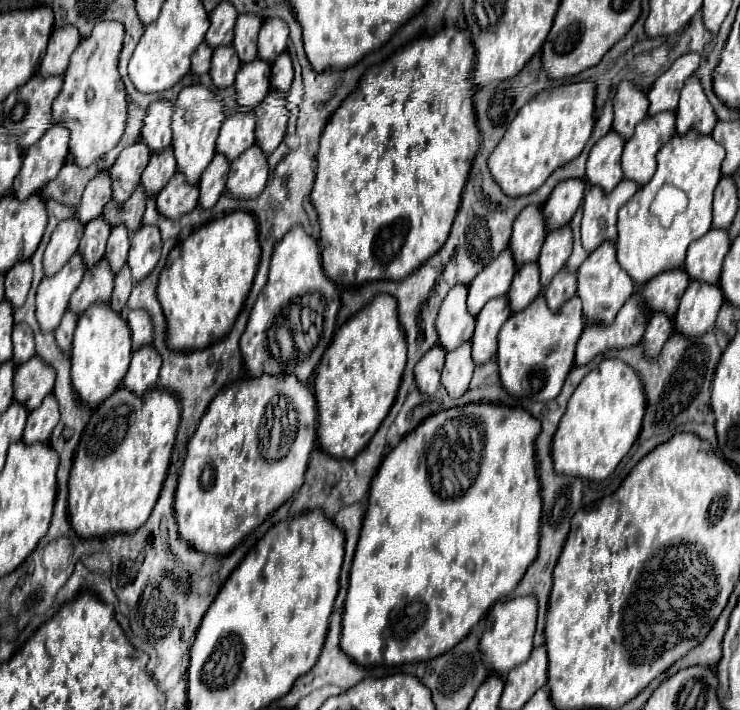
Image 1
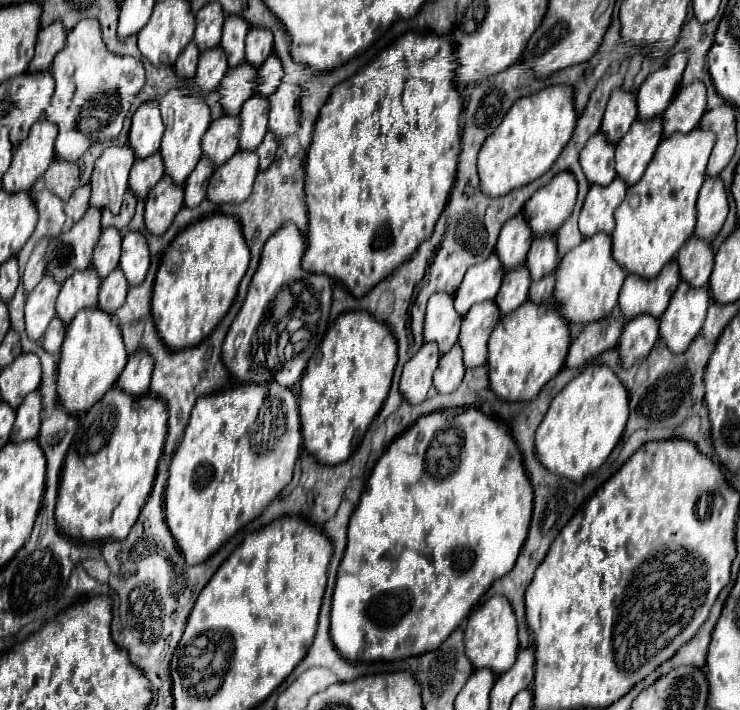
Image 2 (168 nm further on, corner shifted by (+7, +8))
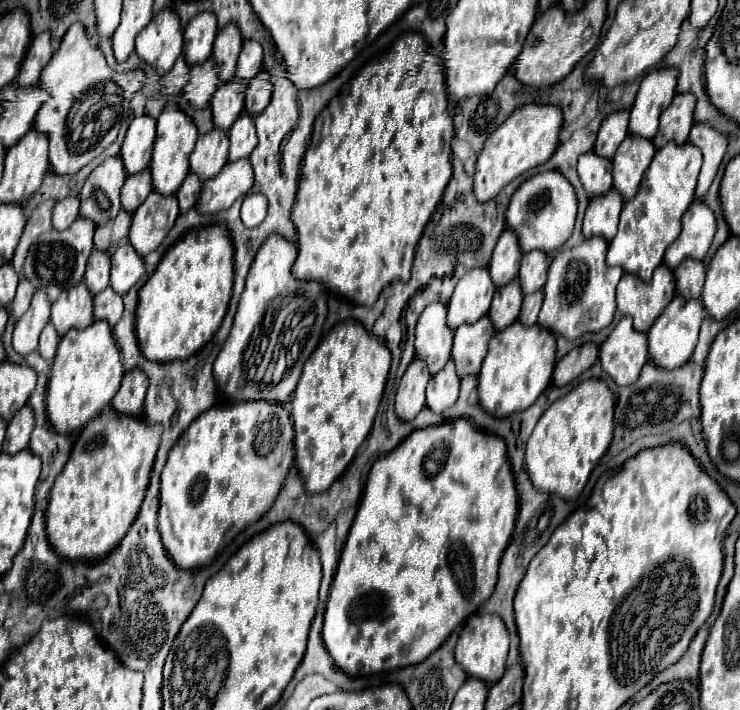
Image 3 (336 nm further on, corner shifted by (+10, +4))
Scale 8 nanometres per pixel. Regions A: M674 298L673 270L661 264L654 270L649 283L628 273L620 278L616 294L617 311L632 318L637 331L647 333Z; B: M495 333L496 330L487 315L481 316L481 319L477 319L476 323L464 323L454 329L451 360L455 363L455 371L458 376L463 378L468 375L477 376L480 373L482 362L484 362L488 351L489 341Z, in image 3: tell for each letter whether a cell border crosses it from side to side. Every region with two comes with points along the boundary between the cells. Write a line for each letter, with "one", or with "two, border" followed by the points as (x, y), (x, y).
A: one
B: one

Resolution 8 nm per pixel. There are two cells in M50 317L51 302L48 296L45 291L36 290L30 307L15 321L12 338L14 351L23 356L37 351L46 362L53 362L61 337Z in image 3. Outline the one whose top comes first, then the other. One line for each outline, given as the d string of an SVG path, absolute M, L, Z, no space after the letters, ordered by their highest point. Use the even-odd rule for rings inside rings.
M36 290L30 307L20 319L15 321L12 345L20 355L28 355L38 350L39 337L44 327L50 322L51 302L45 291Z
M47 323L46 327L42 330L39 337L39 346L37 353L46 360L46 362L53 362L54 356L59 346L60 338L53 323Z

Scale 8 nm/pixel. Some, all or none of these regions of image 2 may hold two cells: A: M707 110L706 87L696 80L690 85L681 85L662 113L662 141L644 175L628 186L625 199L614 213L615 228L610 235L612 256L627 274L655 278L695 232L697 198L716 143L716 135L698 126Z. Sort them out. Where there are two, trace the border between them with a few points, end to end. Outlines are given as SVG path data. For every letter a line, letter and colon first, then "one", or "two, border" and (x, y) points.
A: two, border (698, 126), (687, 133), (676, 131), (662, 138)

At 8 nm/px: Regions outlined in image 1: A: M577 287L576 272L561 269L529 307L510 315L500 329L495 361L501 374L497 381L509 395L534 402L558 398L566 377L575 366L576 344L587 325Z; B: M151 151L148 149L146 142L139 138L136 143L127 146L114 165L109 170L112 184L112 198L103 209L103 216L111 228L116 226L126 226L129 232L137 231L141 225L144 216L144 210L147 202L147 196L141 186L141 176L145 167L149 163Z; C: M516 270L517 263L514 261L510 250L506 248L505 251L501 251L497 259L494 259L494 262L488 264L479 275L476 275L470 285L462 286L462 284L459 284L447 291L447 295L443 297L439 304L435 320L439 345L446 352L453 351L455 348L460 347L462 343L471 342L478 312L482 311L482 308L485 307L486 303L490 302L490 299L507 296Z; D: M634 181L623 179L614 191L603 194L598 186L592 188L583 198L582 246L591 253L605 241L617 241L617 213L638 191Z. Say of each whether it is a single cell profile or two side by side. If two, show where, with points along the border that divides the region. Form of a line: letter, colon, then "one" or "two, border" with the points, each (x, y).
A: two, border (541, 293), (546, 305), (552, 310), (556, 310), (570, 297), (576, 296)
B: two, border (140, 186), (120, 204), (114, 200), (111, 201)
C: two, border (467, 286), (466, 307), (475, 317)
D: one

